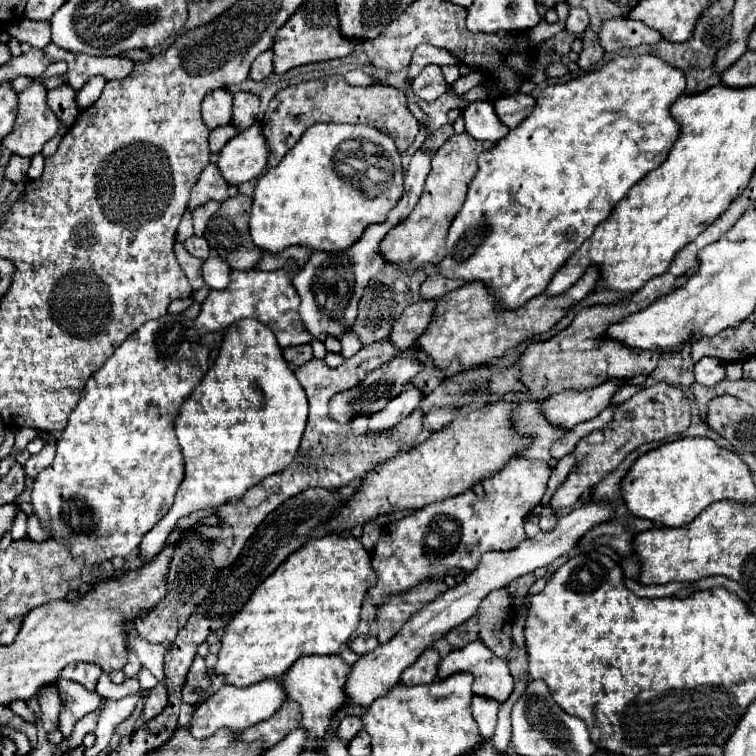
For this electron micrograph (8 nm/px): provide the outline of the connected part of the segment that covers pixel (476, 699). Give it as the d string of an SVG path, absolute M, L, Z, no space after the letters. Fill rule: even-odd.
M480 695L472 697L472 715L474 715L474 721L478 723L480 733L484 737L492 737L494 735L498 707L500 707L500 703L492 701L488 697L480 697Z

